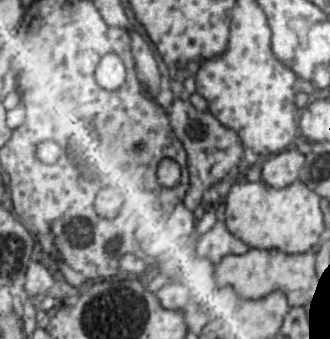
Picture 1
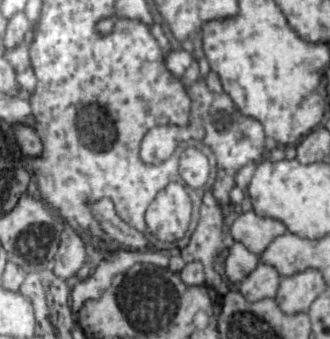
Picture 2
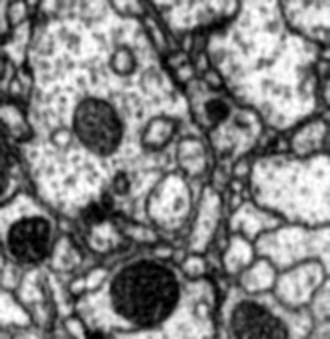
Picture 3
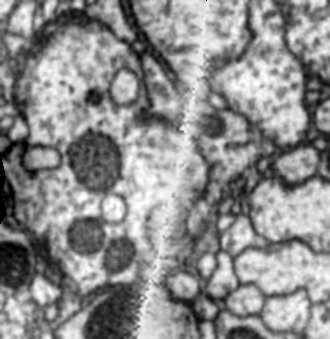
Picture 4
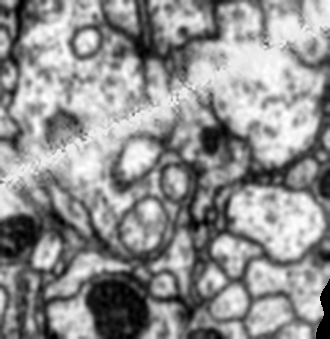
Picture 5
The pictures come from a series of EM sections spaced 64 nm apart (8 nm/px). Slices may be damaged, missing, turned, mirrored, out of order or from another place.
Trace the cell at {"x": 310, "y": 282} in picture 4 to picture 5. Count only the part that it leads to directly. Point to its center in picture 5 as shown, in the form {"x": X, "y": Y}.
{"x": 309, "y": 283}

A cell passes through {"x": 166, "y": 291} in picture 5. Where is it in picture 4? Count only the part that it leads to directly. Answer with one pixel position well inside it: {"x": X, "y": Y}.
{"x": 183, "y": 285}

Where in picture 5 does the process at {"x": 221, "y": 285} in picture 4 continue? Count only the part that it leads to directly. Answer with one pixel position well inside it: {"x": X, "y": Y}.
{"x": 214, "y": 280}

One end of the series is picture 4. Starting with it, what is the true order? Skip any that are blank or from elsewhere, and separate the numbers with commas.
4, 1, 3, 2, 5

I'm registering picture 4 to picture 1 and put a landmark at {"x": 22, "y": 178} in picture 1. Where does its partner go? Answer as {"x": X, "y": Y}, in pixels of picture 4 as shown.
{"x": 29, "y": 185}

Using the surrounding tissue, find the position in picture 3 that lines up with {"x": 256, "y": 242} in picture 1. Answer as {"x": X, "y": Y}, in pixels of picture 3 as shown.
{"x": 284, "y": 217}

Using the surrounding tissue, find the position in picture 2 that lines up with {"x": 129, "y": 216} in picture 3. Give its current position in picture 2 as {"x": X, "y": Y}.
{"x": 130, "y": 226}

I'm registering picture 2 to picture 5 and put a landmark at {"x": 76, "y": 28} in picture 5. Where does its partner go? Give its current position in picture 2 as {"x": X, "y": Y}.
{"x": 91, "y": 15}

